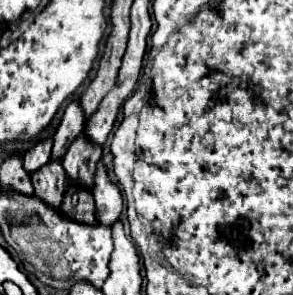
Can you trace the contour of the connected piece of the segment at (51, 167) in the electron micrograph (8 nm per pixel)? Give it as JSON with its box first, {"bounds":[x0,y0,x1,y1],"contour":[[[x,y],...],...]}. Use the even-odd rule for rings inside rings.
{"bounds":[32,159,66,207],"contour":[[[62,159],[48,161],[40,171],[34,171],[32,175],[34,195],[46,201],[52,207],[60,207],[62,195],[66,191],[66,171],[62,167]]]}

